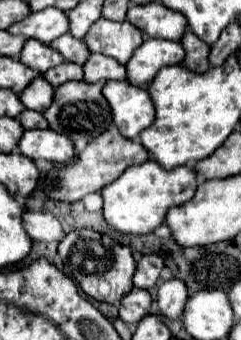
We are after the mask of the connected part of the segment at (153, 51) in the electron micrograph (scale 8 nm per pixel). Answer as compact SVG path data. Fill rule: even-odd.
M147 39L135 49L133 57L125 63L125 69L127 69L125 81L137 87L149 85L149 81L157 75L161 67L177 65L181 63L181 57L185 57L181 43Z

